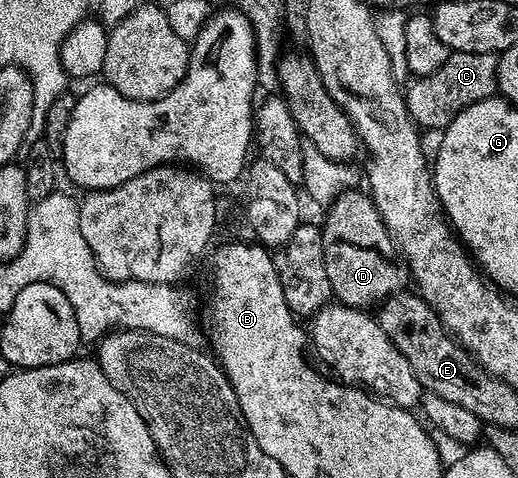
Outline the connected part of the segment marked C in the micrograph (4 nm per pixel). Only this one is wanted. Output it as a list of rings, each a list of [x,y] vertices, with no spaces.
[[[451,51],[448,61],[436,69],[436,73],[419,75],[410,88],[405,88],[406,108],[419,128],[444,129],[468,105],[481,99],[489,99],[497,92],[498,55],[488,53],[464,53]]]

